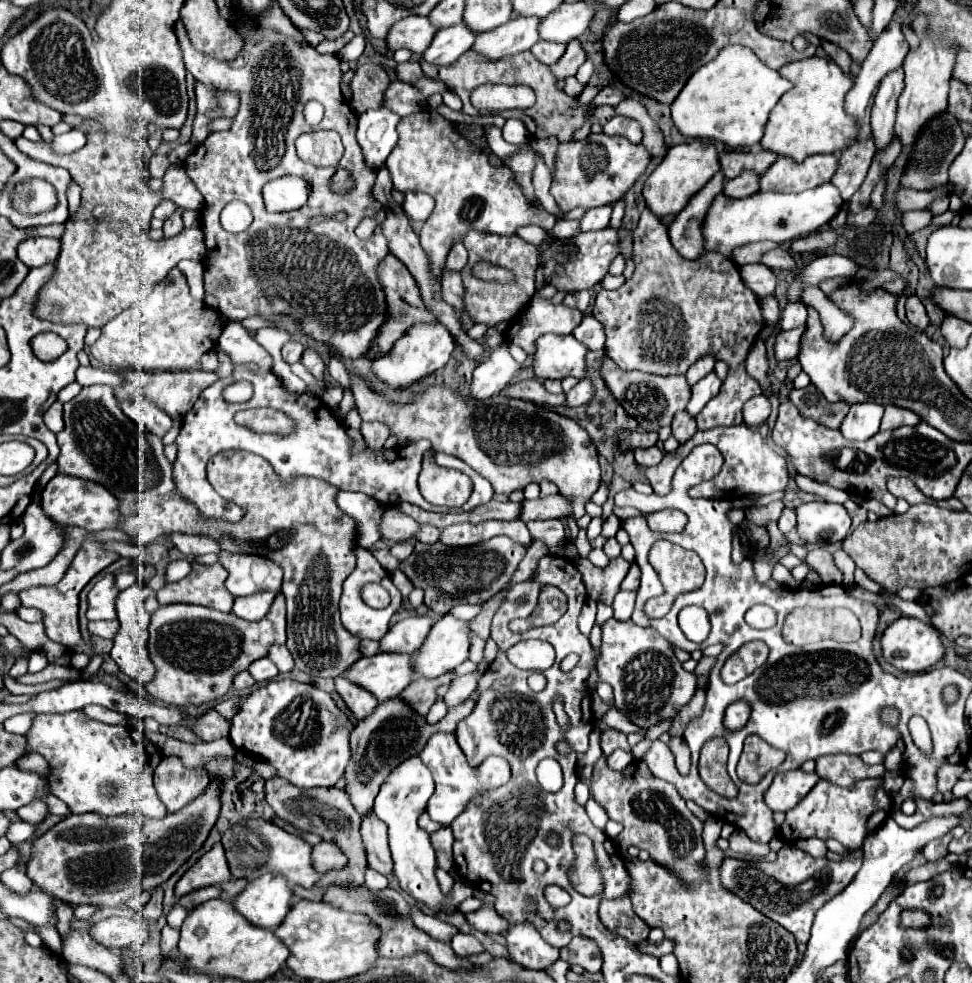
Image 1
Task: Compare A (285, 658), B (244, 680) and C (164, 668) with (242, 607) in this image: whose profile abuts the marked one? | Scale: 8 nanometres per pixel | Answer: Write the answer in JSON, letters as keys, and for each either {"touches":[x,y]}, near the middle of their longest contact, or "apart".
{"A":"apart","B":"apart","C":{"touches":[258,619]}}

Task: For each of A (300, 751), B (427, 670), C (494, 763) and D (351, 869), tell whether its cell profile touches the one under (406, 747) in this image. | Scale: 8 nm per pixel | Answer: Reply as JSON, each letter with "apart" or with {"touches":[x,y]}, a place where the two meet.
{"A":{"touches":[349,751]},"B":"apart","C":{"touches":[432,735]},"D":{"touches":[352,803]}}

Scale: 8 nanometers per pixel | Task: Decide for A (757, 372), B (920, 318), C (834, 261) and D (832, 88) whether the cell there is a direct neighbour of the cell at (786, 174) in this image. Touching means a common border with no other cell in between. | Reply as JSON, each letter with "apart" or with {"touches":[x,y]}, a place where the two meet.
{"A":"apart","B":"apart","C":"apart","D":{"touches":[805,158]}}

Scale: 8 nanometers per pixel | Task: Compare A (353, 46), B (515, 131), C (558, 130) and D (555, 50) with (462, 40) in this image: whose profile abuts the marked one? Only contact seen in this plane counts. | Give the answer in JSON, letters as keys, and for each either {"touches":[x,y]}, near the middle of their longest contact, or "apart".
{"A":"apart","B":"apart","C":{"touches":[447,64]},"D":"apart"}

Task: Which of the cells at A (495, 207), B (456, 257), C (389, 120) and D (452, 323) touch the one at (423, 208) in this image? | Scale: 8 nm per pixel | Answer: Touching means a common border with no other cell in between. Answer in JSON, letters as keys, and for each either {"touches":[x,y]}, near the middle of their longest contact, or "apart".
{"A":{"touches":[429,195]},"B":"apart","C":"apart","D":{"touches":[404,213]}}

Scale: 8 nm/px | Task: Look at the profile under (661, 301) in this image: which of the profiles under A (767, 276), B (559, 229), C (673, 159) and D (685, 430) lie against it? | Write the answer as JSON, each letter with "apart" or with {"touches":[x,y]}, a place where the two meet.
{"A":{"touches":[747,286]},"B":"apart","C":{"touches":[653,212]},"D":{"touches":[696,424]}}

